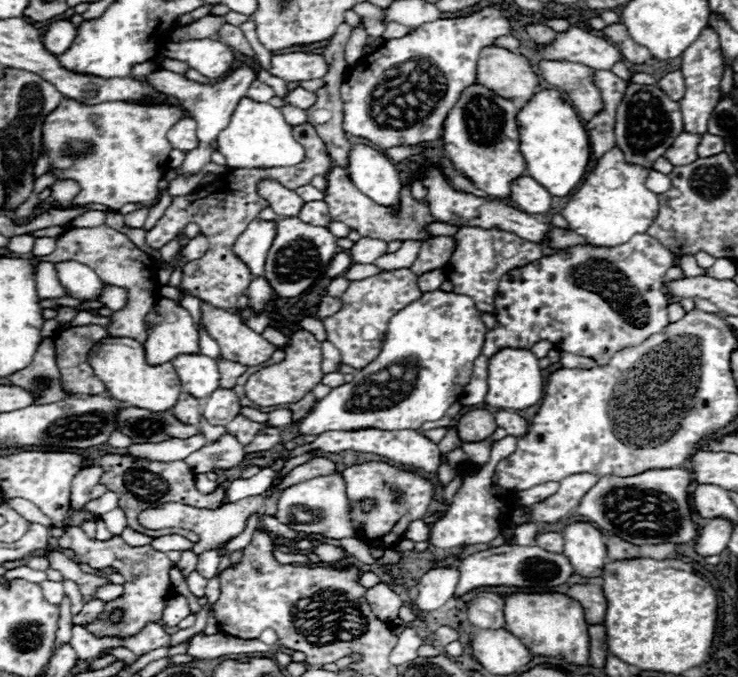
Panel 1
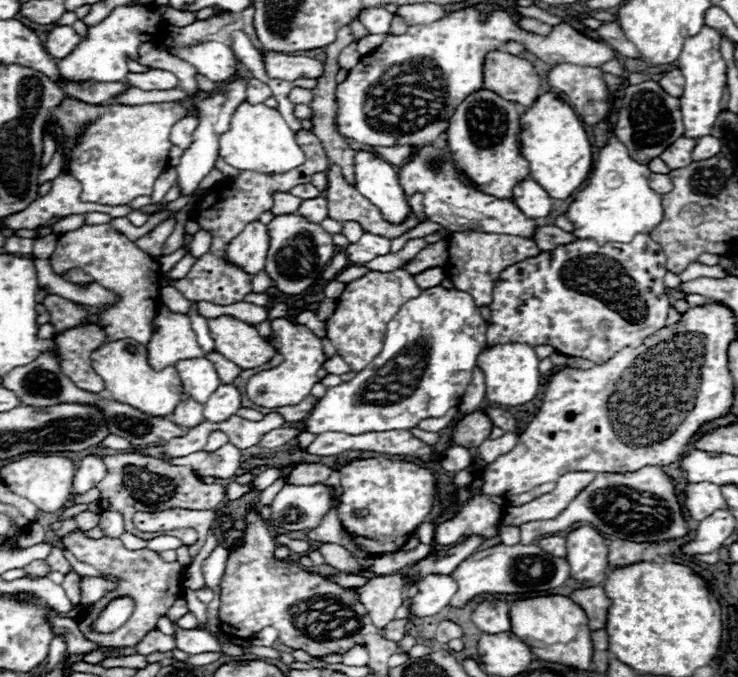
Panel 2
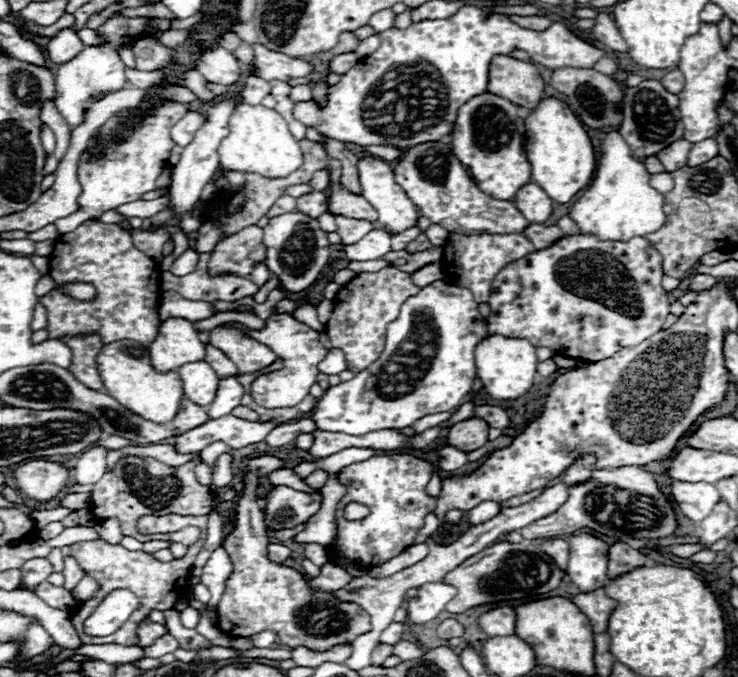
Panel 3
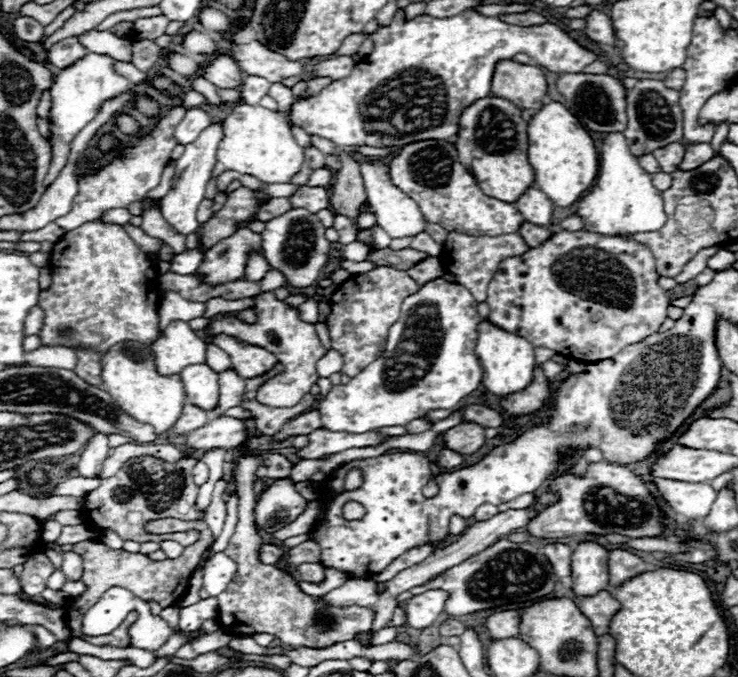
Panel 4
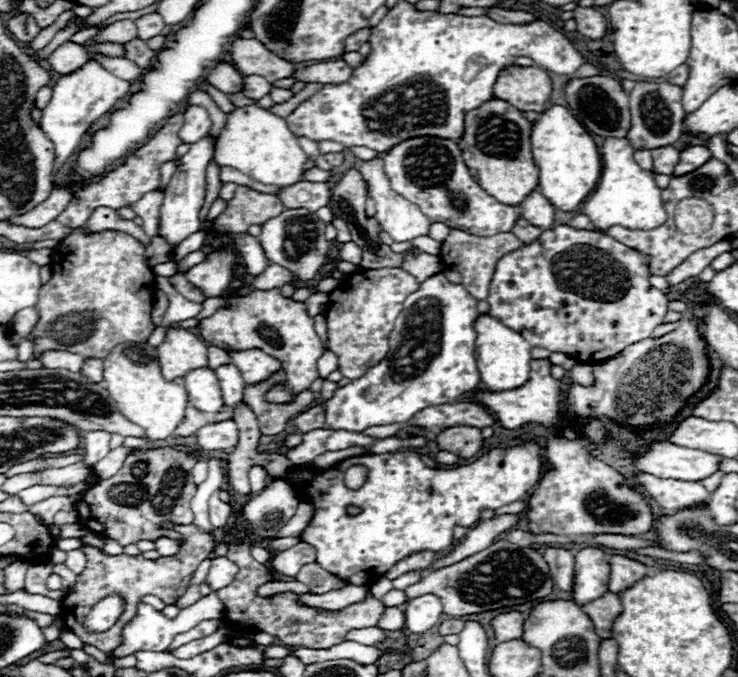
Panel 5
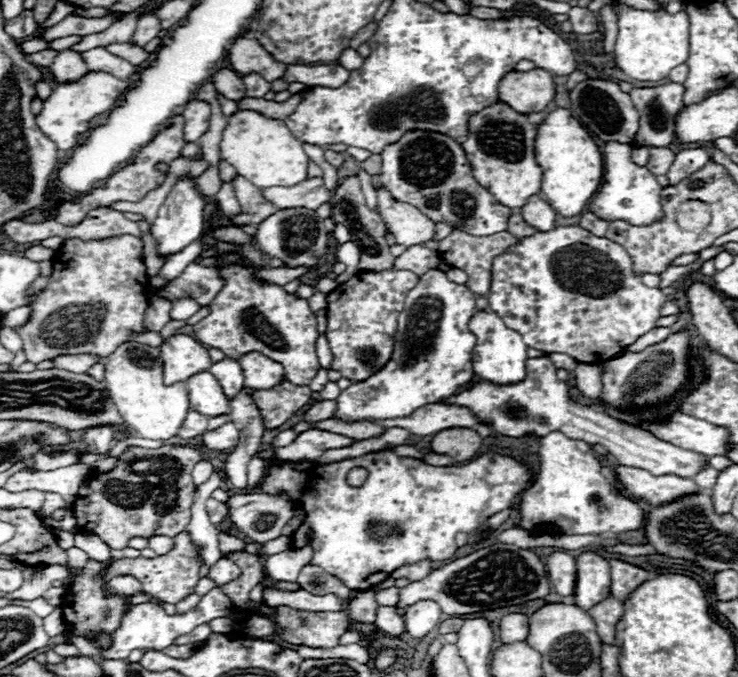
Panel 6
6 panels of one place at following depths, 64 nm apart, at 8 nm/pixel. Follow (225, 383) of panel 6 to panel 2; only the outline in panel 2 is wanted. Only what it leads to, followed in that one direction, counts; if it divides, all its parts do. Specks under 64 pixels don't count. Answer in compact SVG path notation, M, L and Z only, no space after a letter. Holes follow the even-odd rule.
M222 384L204 404L204 418L208 422L224 422L240 408L240 392L234 384Z

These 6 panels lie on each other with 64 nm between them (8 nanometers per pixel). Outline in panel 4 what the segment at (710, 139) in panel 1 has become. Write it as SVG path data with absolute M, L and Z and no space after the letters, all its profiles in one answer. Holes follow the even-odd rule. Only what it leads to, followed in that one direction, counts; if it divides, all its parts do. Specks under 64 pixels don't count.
M704 142L704 144L692 144L688 146L688 152L680 164L680 170L692 170L704 162L708 162L710 158L714 158L714 148L710 142Z

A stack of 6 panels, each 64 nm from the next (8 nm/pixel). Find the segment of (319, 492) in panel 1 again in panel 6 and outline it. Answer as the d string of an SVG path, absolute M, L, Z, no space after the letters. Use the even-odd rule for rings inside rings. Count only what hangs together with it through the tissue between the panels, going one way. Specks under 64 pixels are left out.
M256 492L256 494L236 494L226 504L228 504L228 516L230 516L232 524L238 530L242 530L244 534L248 534L254 542L260 542L260 544L282 536L282 528L294 516L294 502L286 494L276 494L276 496L260 494L260 492Z

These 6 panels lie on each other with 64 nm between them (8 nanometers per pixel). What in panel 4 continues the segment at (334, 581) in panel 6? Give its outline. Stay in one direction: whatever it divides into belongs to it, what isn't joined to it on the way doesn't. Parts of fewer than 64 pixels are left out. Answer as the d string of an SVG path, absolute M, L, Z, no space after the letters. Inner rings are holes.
M308 562L300 565L293 574L297 581L320 582L324 578L324 566L322 564L308 564Z

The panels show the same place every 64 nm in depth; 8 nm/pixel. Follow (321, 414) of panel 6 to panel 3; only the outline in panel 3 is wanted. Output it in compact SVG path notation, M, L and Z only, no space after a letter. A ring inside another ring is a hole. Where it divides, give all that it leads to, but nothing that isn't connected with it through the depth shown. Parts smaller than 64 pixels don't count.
M300 418L296 422L286 422L286 424L280 424L276 426L266 438L264 442L270 446L270 448L278 448L278 446L284 446L288 442L292 442L296 436L304 434L304 432L314 432L314 424L310 418Z

